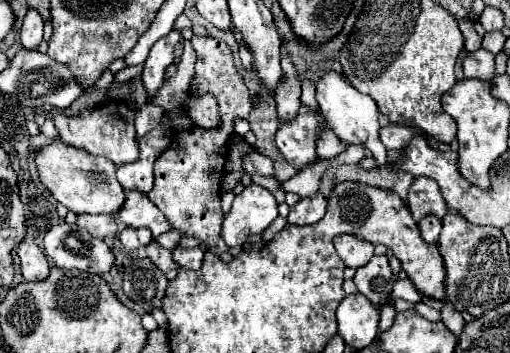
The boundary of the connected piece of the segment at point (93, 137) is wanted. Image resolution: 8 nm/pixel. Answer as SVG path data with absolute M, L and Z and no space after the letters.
M119 101L93 109L93 111L85 111L77 117L67 117L63 113L57 113L53 121L55 121L55 127L59 129L61 141L67 145L79 147L91 155L101 155L101 157L113 161L115 165L133 163L137 159L139 149L137 149L137 141L135 141L133 109L129 109L127 105L123 105Z

